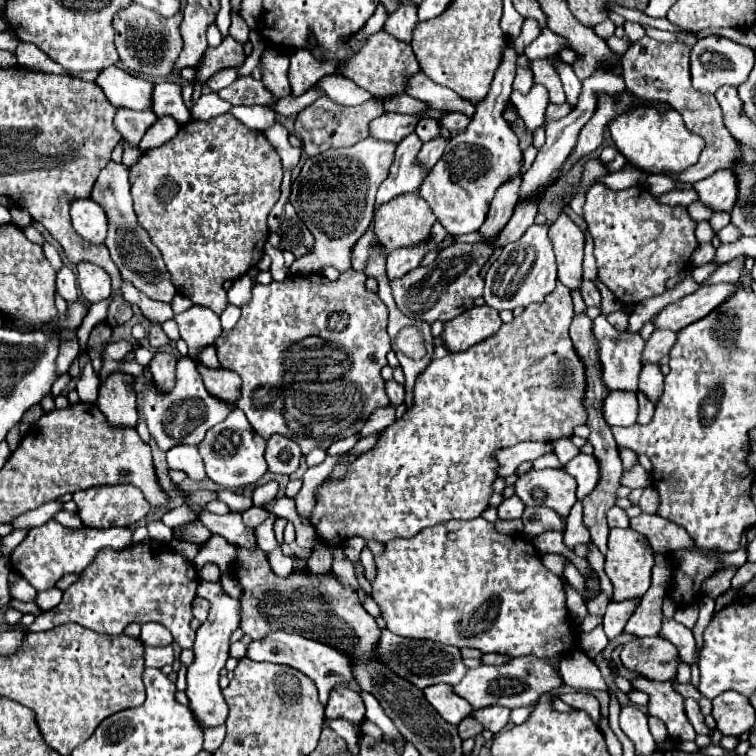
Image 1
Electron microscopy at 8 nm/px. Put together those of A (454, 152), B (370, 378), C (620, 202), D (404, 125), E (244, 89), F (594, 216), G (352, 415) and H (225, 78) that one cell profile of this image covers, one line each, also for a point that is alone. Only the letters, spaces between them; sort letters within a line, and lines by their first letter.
A
B G
C F
D
E
H

